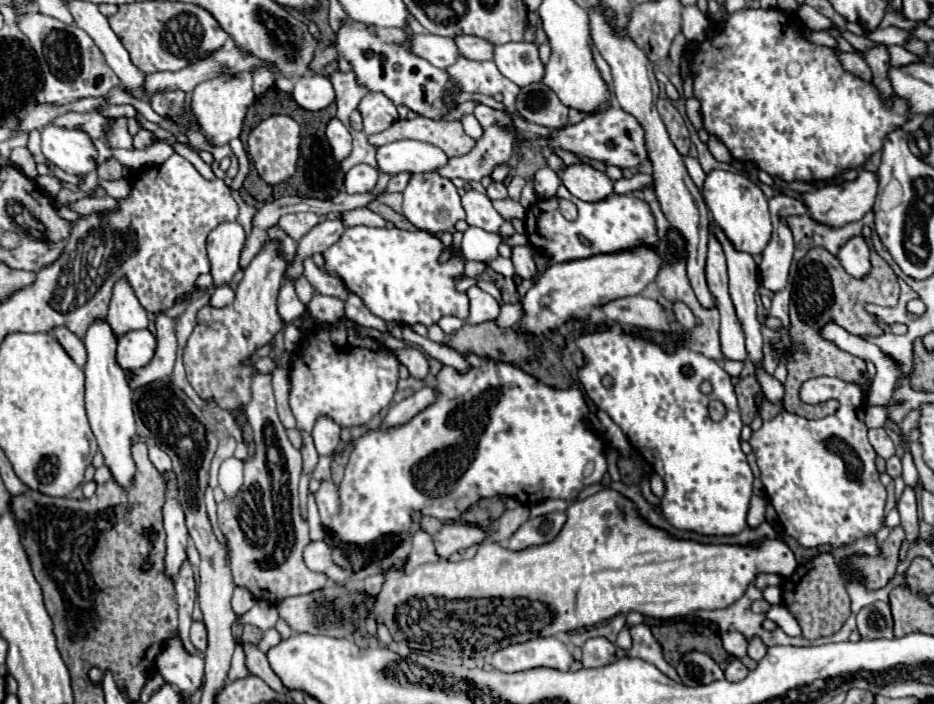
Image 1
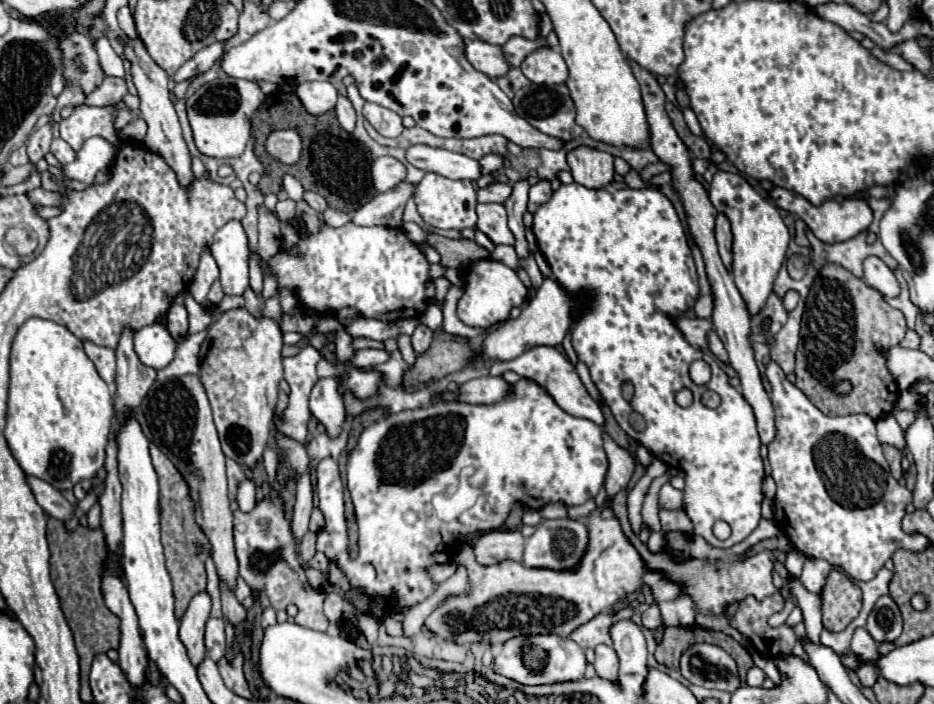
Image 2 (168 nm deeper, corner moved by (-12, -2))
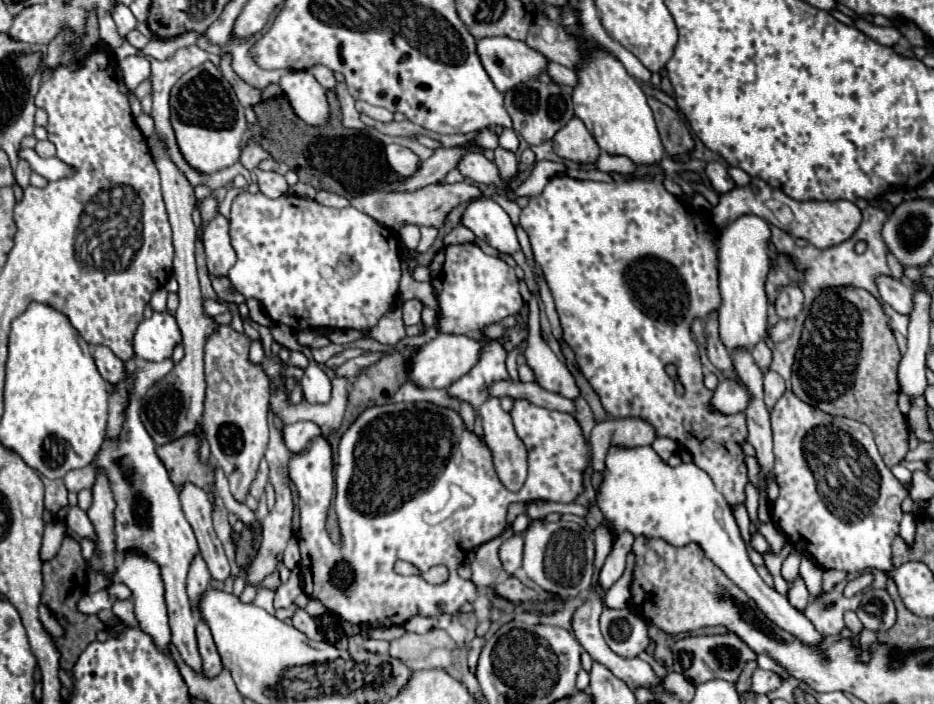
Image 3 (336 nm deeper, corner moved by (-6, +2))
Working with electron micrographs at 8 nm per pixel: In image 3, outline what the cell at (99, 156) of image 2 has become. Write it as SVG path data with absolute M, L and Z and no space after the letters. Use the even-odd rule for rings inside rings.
M24 148L20 150L20 158L30 162L30 168L48 178L48 180L60 180L60 178L68 178L68 174L72 174L72 166L64 166L64 162L60 162L58 158L40 158L34 150Z

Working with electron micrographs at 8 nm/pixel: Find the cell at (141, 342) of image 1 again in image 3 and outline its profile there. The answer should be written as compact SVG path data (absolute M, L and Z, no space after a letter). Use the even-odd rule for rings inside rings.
M168 312L152 314L152 318L142 320L134 332L134 354L142 360L162 362L172 356L174 346L182 340L180 328Z

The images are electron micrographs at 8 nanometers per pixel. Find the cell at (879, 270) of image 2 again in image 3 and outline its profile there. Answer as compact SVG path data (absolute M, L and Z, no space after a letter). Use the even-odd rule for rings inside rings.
M880 274L880 278L876 278L876 286L880 290L880 298L886 304L890 304L900 314L910 314L910 310L912 310L912 290L904 282L894 280L892 276Z

